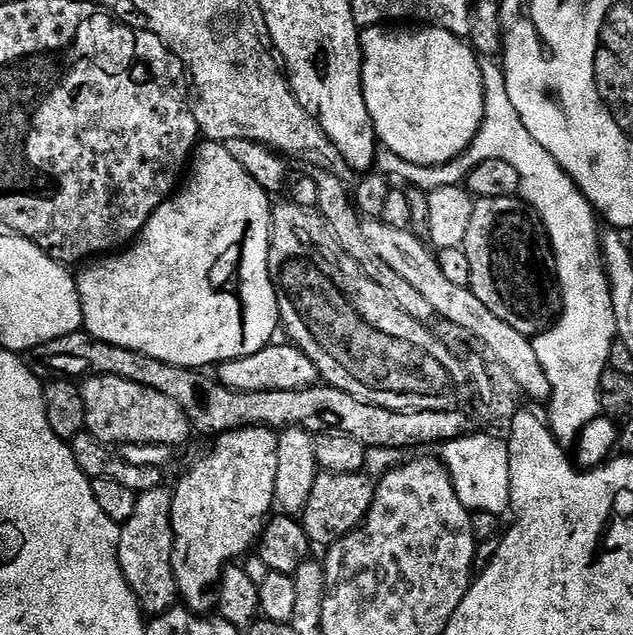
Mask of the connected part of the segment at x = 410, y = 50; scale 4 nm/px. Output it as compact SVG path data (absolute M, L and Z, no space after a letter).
M377 26L360 33L360 49L364 55L362 90L366 110L374 122L376 139L398 158L418 166L438 166L458 158L474 142L484 121L484 83L480 73L481 57L467 39L441 28L416 26Z

